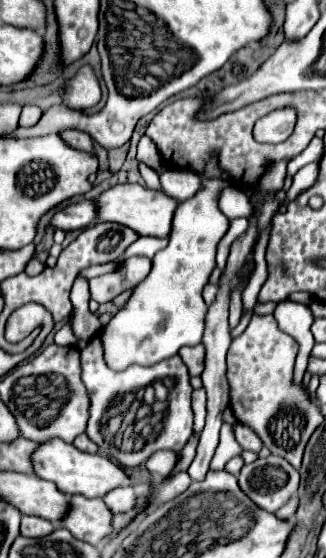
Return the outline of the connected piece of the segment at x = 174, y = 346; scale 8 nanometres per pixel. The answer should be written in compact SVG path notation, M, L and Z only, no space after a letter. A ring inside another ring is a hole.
M214 158L208 162L208 168L204 170L204 174L200 174L200 178L202 178L204 188L194 198L180 202L180 206L176 208L174 220L172 220L172 232L168 236L170 242L164 250L160 250L154 256L150 274L132 290L132 296L128 298L128 302L112 316L112 320L98 334L104 348L104 360L108 368L112 368L114 372L124 372L132 364L152 366L160 360L166 360L178 354L182 346L196 346L202 342L206 310L208 310L208 306L202 300L202 290L208 284L208 278L216 266L218 242L222 240L222 236L228 232L228 226L230 226L228 218L218 210L216 200L218 200L220 190L224 186L230 186L230 180L218 168L218 162Z

